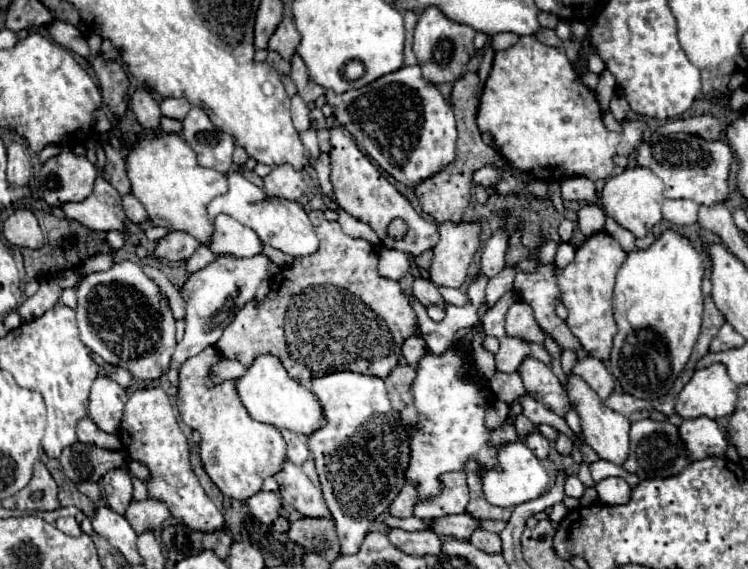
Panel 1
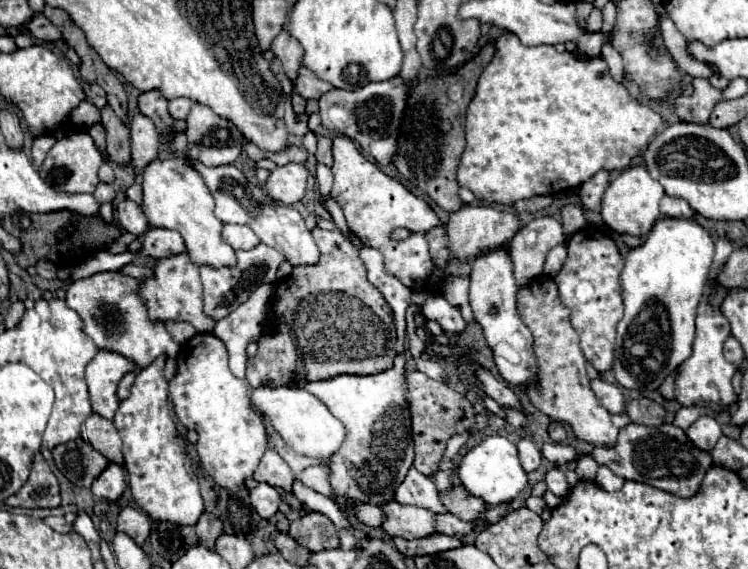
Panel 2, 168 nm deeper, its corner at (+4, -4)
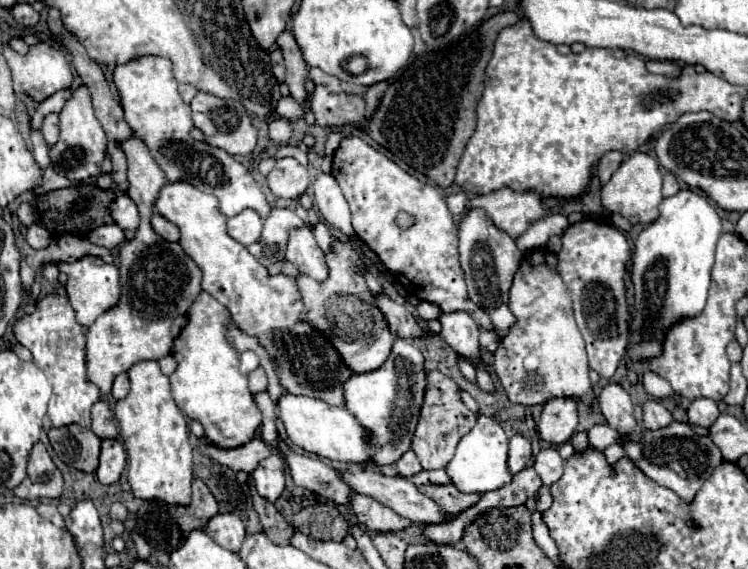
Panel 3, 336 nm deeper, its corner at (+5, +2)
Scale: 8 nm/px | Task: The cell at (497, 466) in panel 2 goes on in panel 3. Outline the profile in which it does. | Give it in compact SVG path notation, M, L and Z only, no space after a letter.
M478 415L476 427L460 439L452 461L446 465L446 473L448 473L450 481L462 493L496 491L512 479L510 471L506 469L506 459L508 459L508 437L504 433L504 429L492 417Z

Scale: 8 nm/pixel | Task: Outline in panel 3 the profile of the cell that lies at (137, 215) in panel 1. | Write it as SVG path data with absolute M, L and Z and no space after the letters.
M120 193L120 195L108 205L108 211L110 211L110 217L114 219L114 223L116 223L120 229L132 229L132 231L138 229L138 223L140 223L138 209L136 209L134 201L130 201L130 197L128 197L126 193Z

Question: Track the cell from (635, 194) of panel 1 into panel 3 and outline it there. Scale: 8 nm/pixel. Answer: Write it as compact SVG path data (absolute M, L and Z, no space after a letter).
M642 151L628 155L628 159L622 161L612 179L602 187L602 205L612 213L620 213L630 223L652 223L658 217L660 201L662 201L660 165L654 157Z

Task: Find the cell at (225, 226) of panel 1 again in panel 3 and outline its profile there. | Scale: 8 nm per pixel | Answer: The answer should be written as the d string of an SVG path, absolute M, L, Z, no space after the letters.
M244 209L228 219L228 233L242 245L252 245L262 233L262 217L254 209Z

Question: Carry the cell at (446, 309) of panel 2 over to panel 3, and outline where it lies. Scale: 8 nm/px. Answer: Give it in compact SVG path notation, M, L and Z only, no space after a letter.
M442 313L442 339L458 355L466 357L476 369L476 381L482 389L492 389L492 379L482 363L480 343L478 343L478 325L468 313Z

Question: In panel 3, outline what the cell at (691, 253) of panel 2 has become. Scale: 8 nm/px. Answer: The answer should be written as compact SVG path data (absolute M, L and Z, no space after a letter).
M680 189L672 197L664 197L660 203L660 217L652 221L636 239L632 255L632 283L634 283L634 311L630 325L628 359L646 361L662 353L662 341L666 329L682 317L696 317L702 313L710 287L710 271L714 267L716 241L722 235L722 219L716 213L712 201L696 189Z

